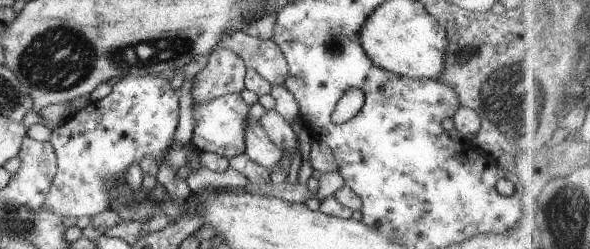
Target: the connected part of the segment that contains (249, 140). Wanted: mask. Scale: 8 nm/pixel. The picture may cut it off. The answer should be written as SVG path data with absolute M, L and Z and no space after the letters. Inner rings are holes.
M251 117L245 140L246 155L251 161L265 167L269 172L281 165L283 151L269 140L258 121L253 121Z

